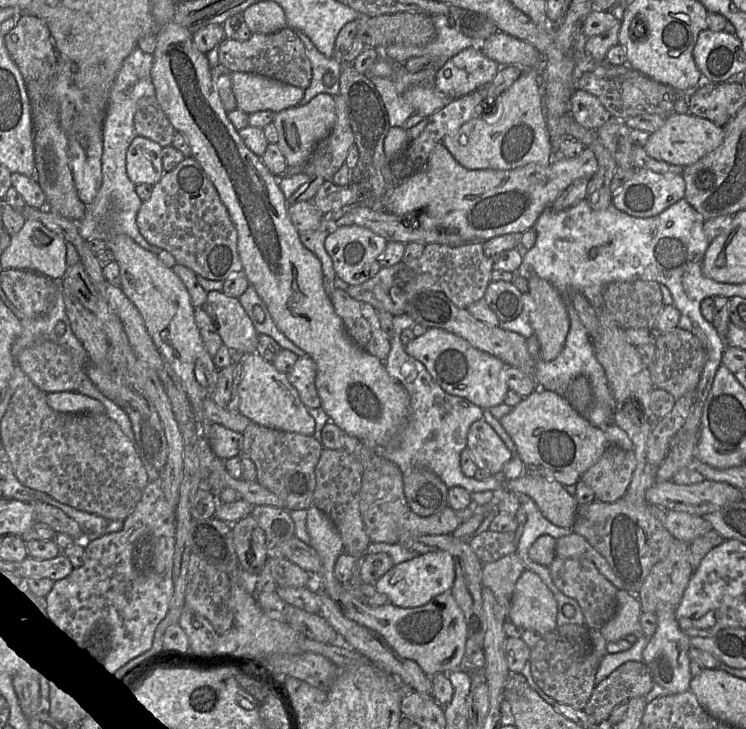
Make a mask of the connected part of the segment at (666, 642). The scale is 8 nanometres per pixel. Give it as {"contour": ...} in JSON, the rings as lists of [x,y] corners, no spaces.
{"contour":[[[671,604],[658,606],[655,612],[658,619],[657,628],[655,633],[648,638],[642,661],[648,667],[655,684],[661,686],[668,695],[688,691],[692,678],[689,669],[689,650],[692,648],[690,637],[679,628],[675,618],[675,609]]]}

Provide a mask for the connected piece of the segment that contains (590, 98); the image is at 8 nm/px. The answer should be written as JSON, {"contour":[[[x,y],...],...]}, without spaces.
{"contour":[[[581,89],[575,90],[572,94],[570,115],[581,126],[593,130],[598,130],[611,118],[596,96]]]}

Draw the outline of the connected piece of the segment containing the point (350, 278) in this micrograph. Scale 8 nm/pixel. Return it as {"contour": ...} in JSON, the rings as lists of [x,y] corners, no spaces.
{"contour":[[[352,224],[333,229],[326,237],[324,246],[333,261],[336,277],[349,285],[360,285],[374,277],[382,268],[379,258],[387,243],[386,239],[371,230]]]}

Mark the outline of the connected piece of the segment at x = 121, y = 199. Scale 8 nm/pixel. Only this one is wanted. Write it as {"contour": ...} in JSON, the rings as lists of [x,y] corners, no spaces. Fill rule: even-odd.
{"contour":[[[138,46],[124,60],[111,88],[106,115],[103,122],[103,152],[101,157],[102,179],[95,200],[86,207],[84,217],[77,222],[80,236],[84,240],[102,239],[108,243],[111,233],[123,233],[131,237],[142,248],[160,254],[157,246],[148,243],[141,235],[136,223],[137,213],[143,203],[135,191],[135,184],[126,171],[126,153],[138,135],[134,127],[137,104],[144,97],[155,96],[151,71],[154,55],[143,52]],[[135,67],[142,68],[144,77],[138,78]]]}

